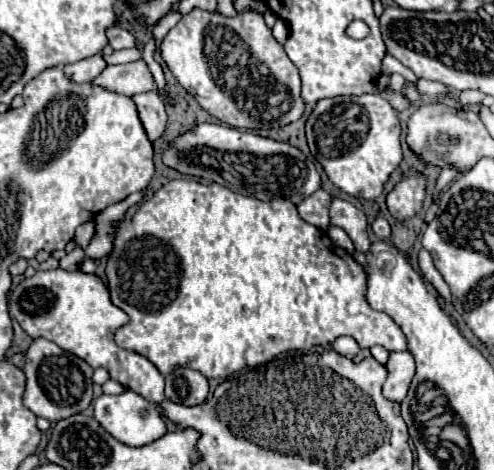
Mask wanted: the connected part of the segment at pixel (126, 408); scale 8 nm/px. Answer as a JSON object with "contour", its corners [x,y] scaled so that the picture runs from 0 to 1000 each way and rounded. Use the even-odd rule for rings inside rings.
{"contour":[[[251,830],[239,843],[206,838],[202,847],[194,847],[190,851],[190,889],[202,898],[202,906],[219,923],[227,923],[239,940],[247,940],[255,949],[291,949],[336,923],[336,894],[328,885],[324,868],[316,860],[304,860],[300,851],[291,851],[283,838],[275,838],[267,830]]]}

